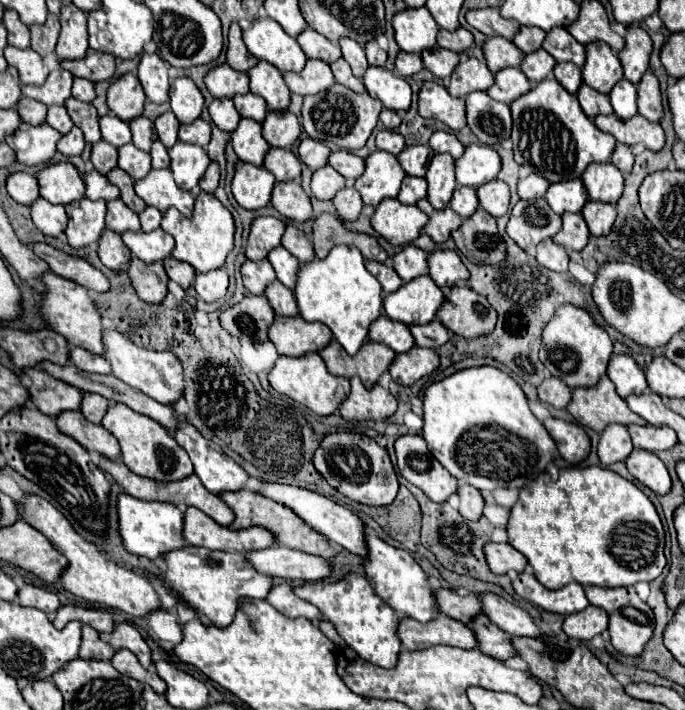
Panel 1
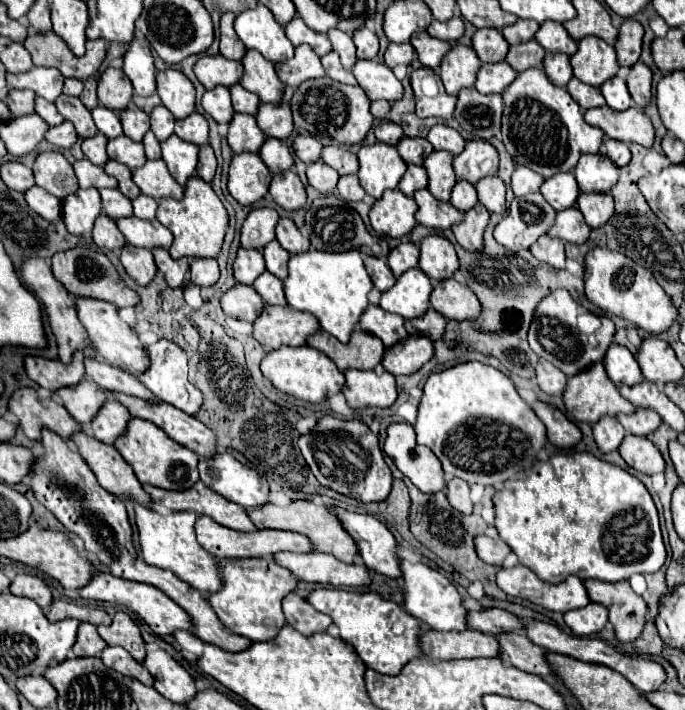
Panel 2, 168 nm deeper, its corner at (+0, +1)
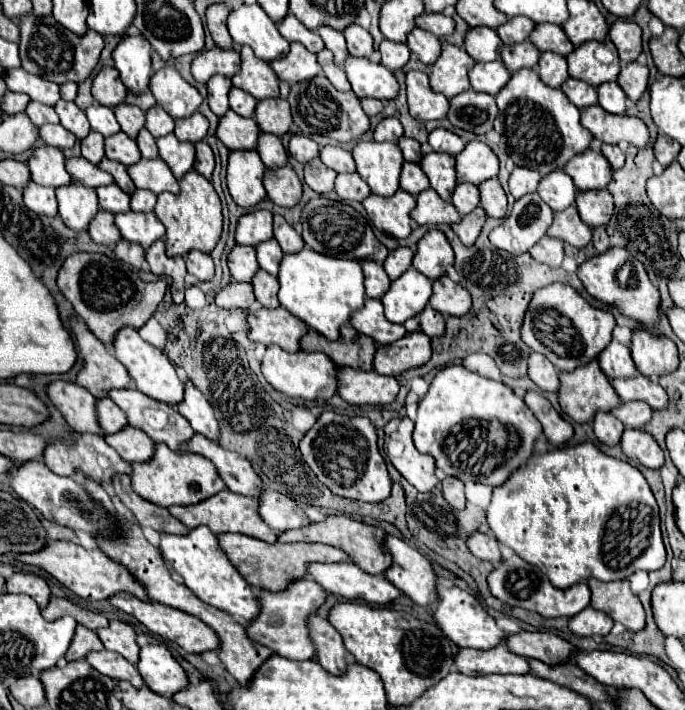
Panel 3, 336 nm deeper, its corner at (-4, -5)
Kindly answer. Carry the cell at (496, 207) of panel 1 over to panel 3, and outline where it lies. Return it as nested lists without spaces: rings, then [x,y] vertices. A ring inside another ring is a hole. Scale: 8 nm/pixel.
[[[489,179],[479,185],[481,191],[481,207],[489,217],[505,217],[507,213],[507,195],[497,179]]]

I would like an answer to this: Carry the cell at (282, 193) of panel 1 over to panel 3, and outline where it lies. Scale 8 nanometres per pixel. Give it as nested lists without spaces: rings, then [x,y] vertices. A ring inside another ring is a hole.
[[[283,165],[279,169],[265,169],[263,185],[269,199],[279,207],[295,207],[301,201],[301,181],[291,165]]]

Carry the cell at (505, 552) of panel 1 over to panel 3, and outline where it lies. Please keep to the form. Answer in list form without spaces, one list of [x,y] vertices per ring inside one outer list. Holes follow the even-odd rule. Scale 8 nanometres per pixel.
[[[473,531],[467,535],[465,543],[467,543],[469,551],[479,559],[487,559],[487,561],[495,561],[495,563],[501,561],[501,553],[497,549],[497,539],[483,535],[479,531]]]

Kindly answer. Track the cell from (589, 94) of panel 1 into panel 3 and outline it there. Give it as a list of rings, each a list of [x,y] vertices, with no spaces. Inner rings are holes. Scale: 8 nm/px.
[[[569,77],[563,85],[561,85],[561,91],[569,97],[569,101],[573,105],[577,105],[579,109],[585,109],[589,105],[595,105],[597,103],[597,91],[593,85],[585,83],[585,81],[579,81],[579,79],[573,79]]]

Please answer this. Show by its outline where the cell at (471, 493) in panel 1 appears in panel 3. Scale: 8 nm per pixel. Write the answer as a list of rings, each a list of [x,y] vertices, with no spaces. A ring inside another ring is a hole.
[[[445,477],[441,481],[441,493],[443,493],[445,501],[455,509],[463,509],[465,507],[465,491],[463,489],[465,487],[457,477]]]

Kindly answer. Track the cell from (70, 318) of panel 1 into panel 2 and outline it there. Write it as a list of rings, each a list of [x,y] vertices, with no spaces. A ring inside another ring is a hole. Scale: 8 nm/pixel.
[[[75,297],[75,303],[77,303],[77,317],[87,331],[87,339],[89,339],[97,359],[111,363],[115,367],[121,367],[123,371],[127,371],[131,375],[141,373],[147,365],[147,355],[145,355],[143,345],[139,343],[137,335],[129,329],[129,325],[125,321],[121,321],[117,317],[117,307],[107,301],[91,299],[91,297]]]

